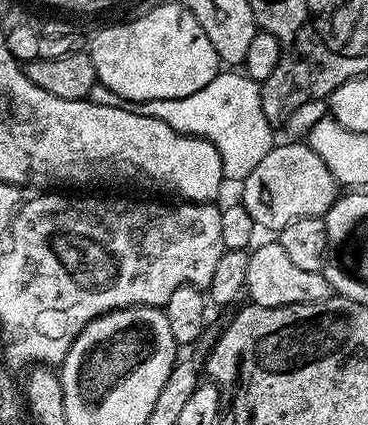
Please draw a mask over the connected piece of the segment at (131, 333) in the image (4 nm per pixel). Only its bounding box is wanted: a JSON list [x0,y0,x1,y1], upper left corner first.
[74,324,158,404]

